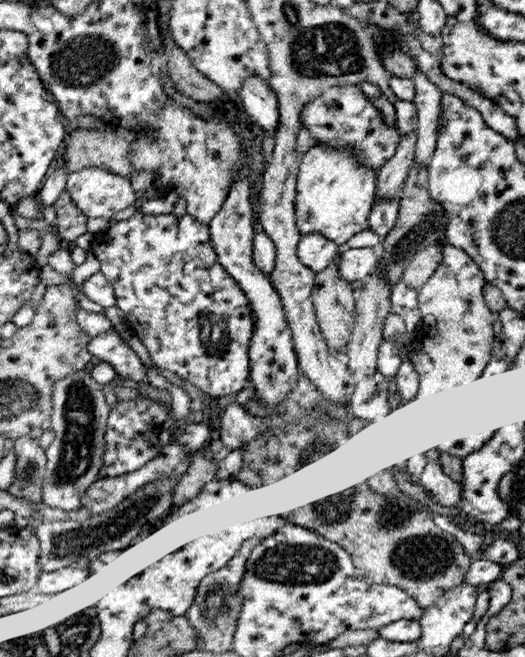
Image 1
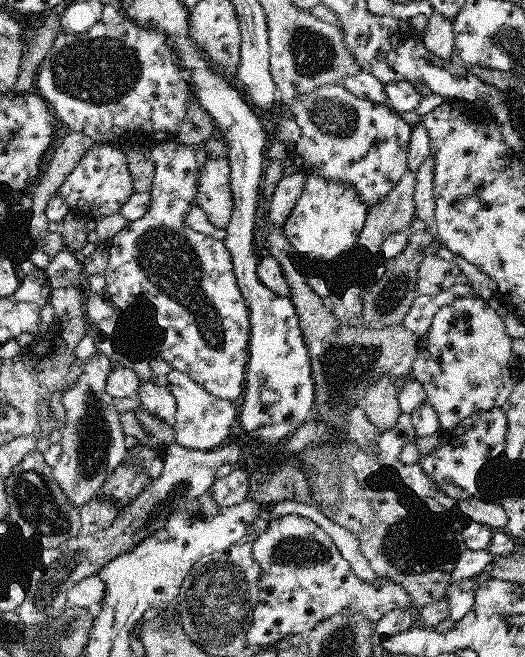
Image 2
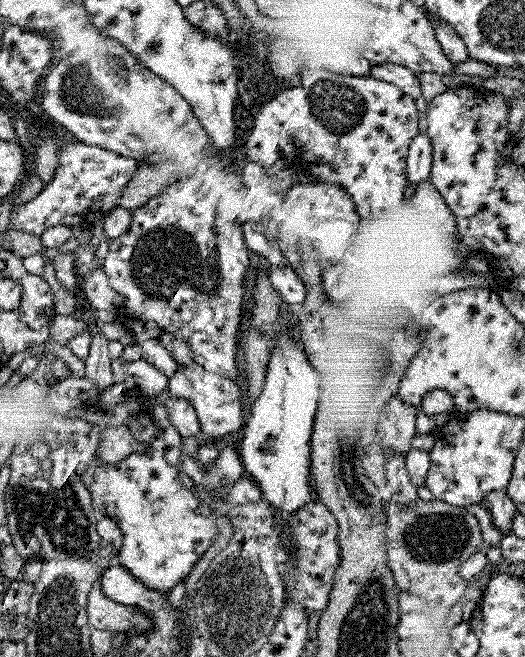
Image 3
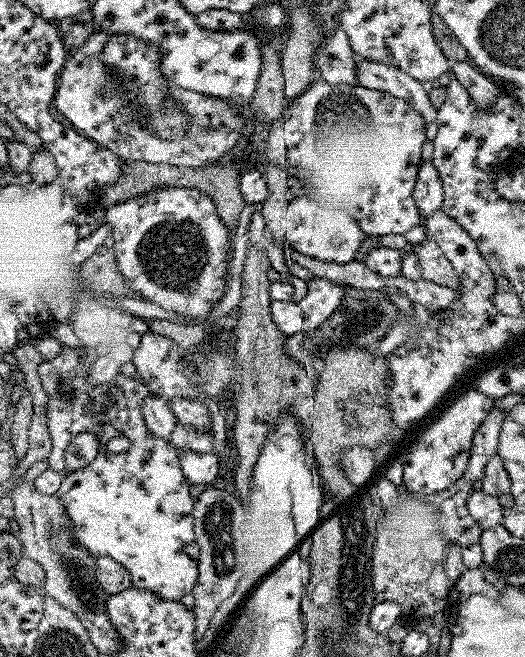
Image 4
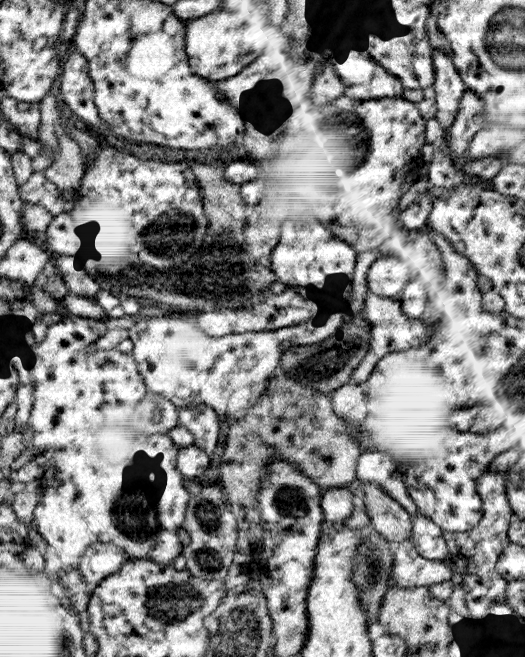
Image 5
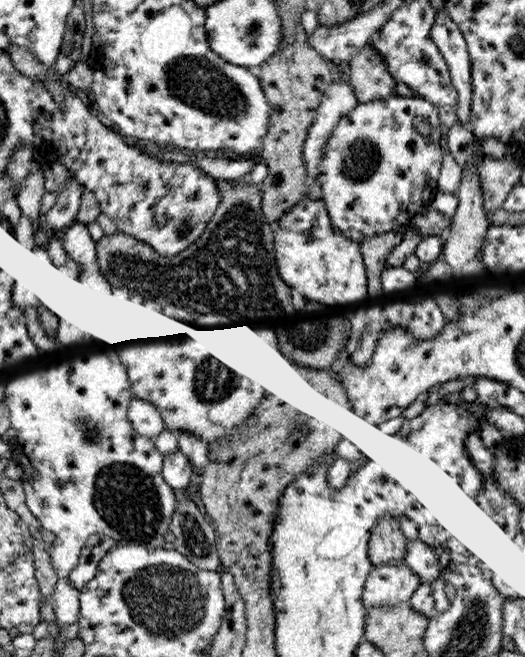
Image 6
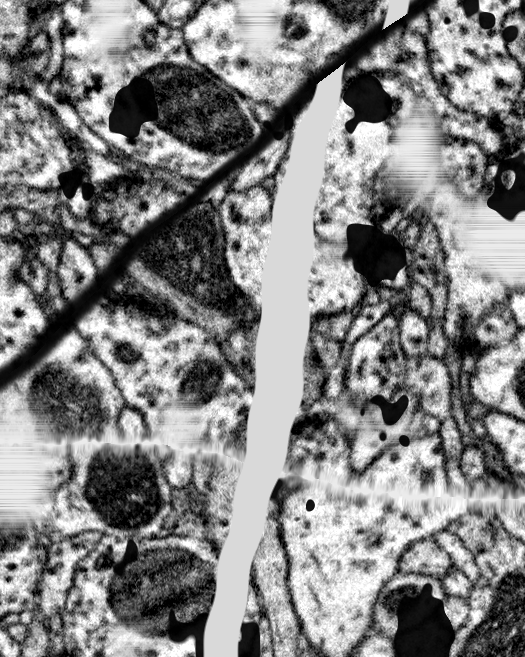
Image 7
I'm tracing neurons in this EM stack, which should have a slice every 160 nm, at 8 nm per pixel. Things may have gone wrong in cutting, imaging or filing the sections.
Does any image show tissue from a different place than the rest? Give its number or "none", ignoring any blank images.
none

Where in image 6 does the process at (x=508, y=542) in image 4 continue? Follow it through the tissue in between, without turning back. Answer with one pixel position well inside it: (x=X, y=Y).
(x=519, y=633)

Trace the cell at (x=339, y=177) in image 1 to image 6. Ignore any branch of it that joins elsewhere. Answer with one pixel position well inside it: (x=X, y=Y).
(x=315, y=259)

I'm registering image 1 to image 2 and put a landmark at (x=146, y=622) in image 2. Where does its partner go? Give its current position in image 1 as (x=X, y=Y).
(x=150, y=631)

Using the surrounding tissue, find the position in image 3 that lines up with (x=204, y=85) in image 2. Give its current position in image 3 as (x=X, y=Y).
(x=191, y=91)

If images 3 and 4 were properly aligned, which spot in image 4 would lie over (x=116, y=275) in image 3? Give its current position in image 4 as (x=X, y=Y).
(x=122, y=276)

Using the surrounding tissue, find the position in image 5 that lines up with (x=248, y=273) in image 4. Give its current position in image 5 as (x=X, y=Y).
(x=246, y=262)

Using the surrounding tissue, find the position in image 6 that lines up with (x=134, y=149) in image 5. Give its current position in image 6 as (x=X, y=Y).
(x=144, y=137)

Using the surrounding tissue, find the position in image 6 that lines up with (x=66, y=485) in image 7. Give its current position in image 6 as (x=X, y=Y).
(x=76, y=492)

